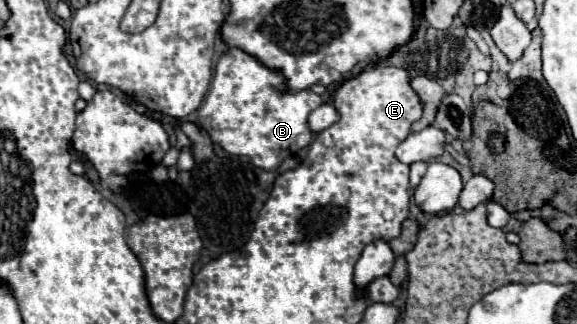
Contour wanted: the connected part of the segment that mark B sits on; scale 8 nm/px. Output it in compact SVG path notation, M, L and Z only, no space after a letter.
M231 47L217 61L211 89L197 111L197 123L227 153L245 155L261 169L277 169L285 157L295 155L313 141L307 115L321 105L323 99L311 89L291 91L281 71L265 67L239 47Z

